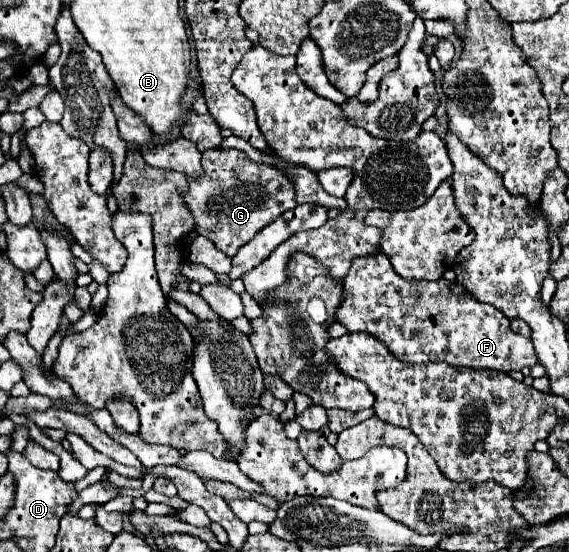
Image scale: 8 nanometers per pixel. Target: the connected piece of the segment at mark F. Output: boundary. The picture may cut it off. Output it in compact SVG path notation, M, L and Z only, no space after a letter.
M375 253L367 257L355 257L351 261L349 273L345 275L345 297L341 307L337 309L337 321L345 325L351 333L365 331L389 345L391 353L405 363L429 363L429 361L445 361L455 367L469 369L495 369L501 373L509 373L513 369L533 367L537 363L537 355L533 351L533 343L527 337L519 337L509 327L509 319L495 307L477 301L463 285L457 281L437 279L437 281L407 281L401 279L385 253Z

